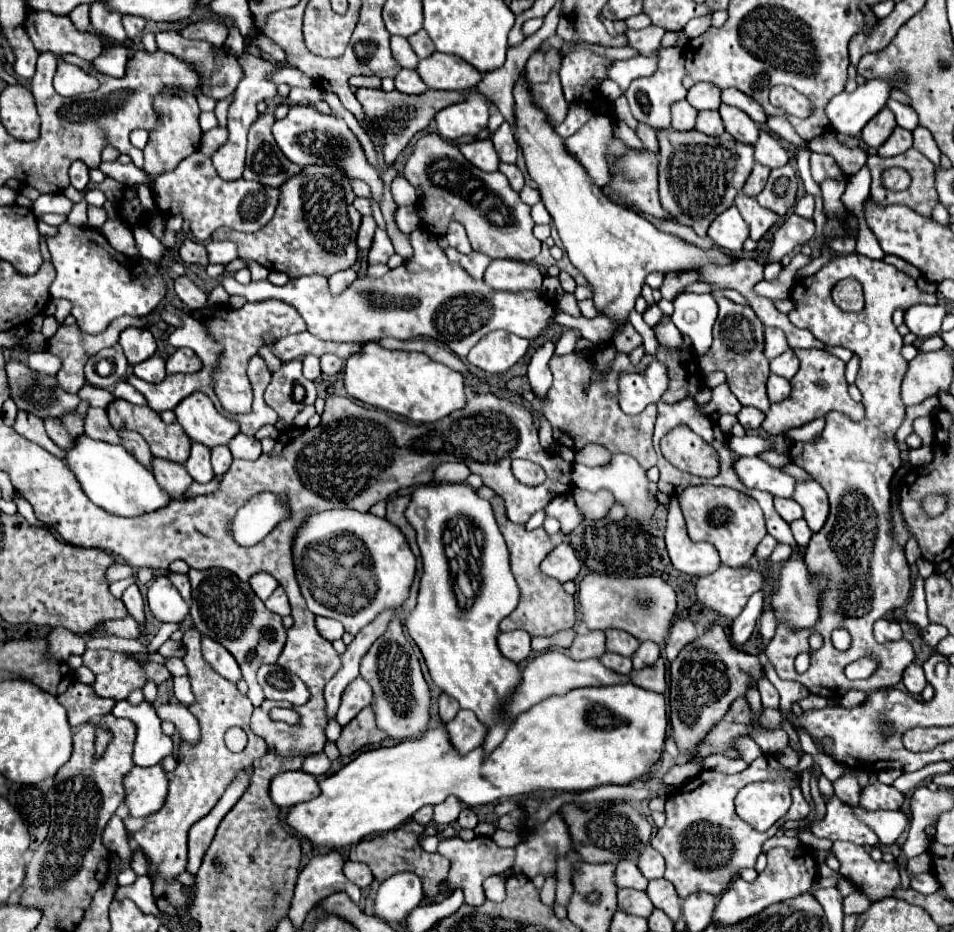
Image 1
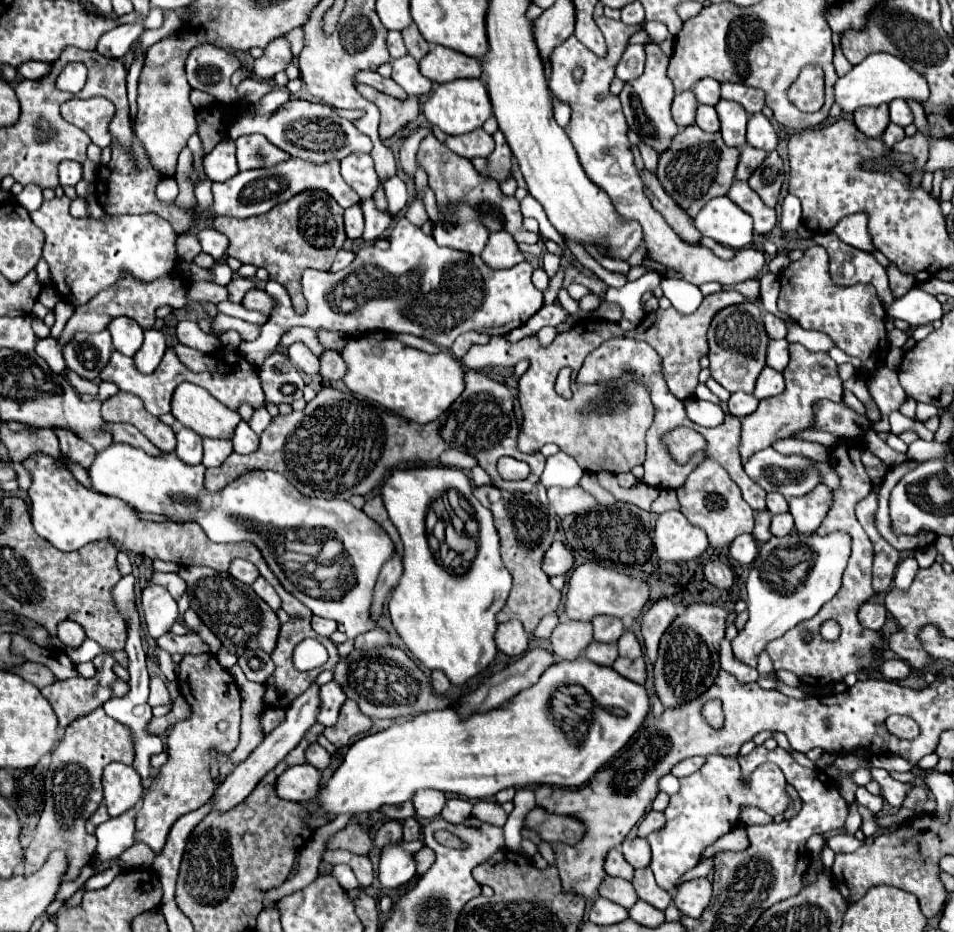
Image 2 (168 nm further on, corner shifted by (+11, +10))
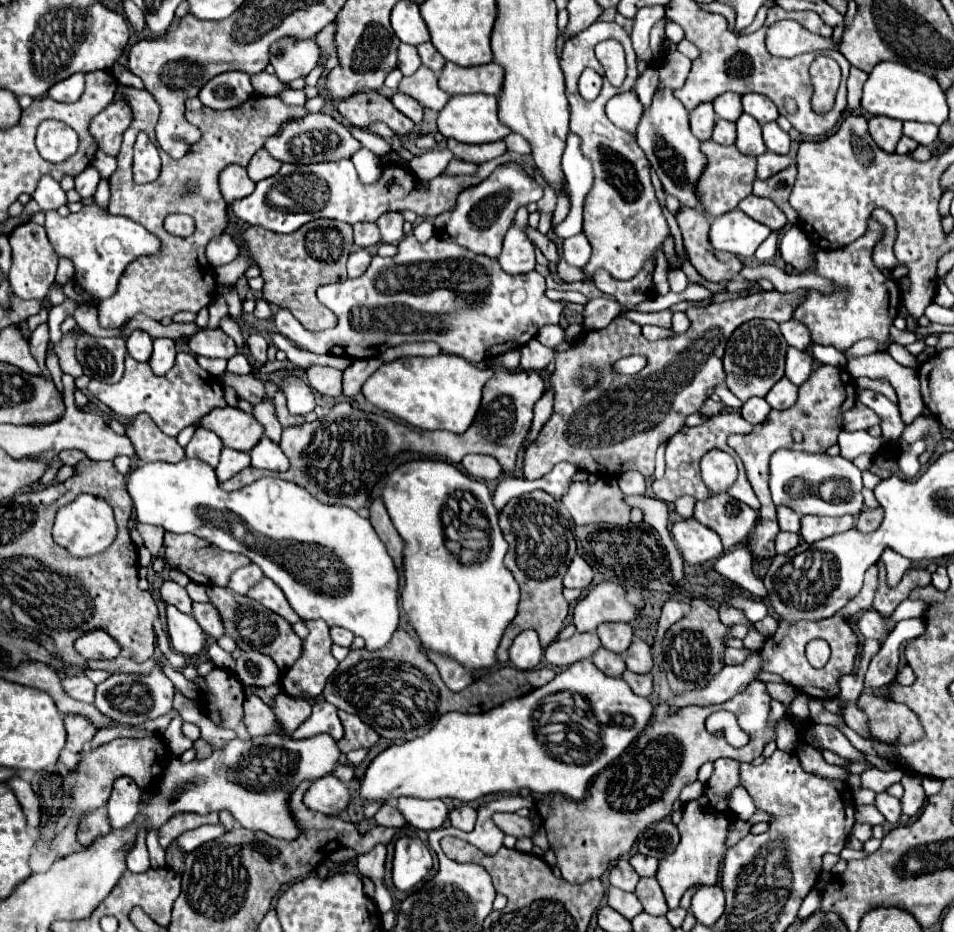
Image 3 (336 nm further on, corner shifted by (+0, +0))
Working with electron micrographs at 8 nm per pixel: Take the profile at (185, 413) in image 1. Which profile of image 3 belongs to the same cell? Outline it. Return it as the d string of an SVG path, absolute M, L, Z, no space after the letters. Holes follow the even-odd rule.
M236 407L212 409L200 419L200 427L214 431L222 439L224 447L238 451L250 451L254 443L264 435L264 429L254 419L254 415L244 413Z

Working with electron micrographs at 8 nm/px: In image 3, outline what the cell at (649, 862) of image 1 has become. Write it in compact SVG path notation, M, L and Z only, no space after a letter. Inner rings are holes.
M640 853L630 857L630 865L636 869L636 873L640 877L654 877L658 871L658 859L652 859L652 857L646 857Z

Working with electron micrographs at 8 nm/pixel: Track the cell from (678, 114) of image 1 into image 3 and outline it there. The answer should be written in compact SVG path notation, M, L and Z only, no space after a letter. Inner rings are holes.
M700 103L690 113L690 129L700 141L710 139L714 123L716 123L716 115L714 115L714 109L712 109L712 103Z

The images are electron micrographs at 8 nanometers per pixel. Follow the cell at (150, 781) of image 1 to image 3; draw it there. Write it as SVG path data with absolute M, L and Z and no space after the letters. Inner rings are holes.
M120 777L114 781L112 795L108 799L108 817L112 829L124 829L138 815L142 789L136 787L134 779Z

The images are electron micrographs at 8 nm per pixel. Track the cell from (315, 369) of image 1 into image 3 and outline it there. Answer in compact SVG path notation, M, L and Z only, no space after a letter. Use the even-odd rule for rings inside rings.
M308 367L306 377L310 387L318 393L328 397L342 395L342 371L336 371L332 367Z

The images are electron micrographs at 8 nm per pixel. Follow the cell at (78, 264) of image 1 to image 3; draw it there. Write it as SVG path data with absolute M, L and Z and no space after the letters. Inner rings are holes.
M86 205L68 217L60 217L58 211L48 211L44 227L54 251L74 263L76 285L96 301L104 301L114 295L120 275L134 259L142 255L158 255L162 247L160 239L140 223L134 223L128 217L104 213L98 205Z

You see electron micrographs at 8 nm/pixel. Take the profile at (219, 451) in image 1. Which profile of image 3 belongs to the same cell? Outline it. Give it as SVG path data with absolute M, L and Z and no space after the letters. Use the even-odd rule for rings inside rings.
M224 447L222 455L220 455L220 463L216 467L216 477L218 477L218 481L228 481L230 477L240 473L248 465L250 465L250 455L248 453Z

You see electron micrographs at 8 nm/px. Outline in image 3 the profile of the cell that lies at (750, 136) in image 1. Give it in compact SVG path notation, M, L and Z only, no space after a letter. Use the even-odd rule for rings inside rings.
M740 115L740 119L736 121L736 147L742 155L754 155L758 157L760 153L766 151L766 145L762 141L762 127L760 123L756 123L756 119L752 119L750 115Z

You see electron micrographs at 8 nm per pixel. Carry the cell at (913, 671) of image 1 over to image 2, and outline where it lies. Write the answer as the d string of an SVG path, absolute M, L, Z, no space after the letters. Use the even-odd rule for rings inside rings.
M891 659L891 661L883 661L877 671L885 677L885 679L905 679L909 673L911 673L911 667L901 661L901 659Z

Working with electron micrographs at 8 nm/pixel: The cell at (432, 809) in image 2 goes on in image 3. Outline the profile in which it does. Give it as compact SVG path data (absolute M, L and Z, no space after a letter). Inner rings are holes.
M404 797L398 799L398 809L406 817L406 821L422 831L432 831L440 829L442 823L448 817L448 807L440 799L424 801L424 799L414 799L414 797Z

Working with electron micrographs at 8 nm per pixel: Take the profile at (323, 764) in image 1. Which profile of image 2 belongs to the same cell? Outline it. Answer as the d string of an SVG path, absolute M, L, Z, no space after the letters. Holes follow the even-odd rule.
M313 743L313 745L309 745L309 749L305 751L305 757L307 757L307 763L311 763L313 767L317 767L317 769L327 769L329 767L329 763L331 763L331 755L319 745L319 743Z

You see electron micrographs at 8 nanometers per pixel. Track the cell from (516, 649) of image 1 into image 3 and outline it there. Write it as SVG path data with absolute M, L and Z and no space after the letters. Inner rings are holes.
M532 629L522 631L514 639L508 653L510 653L510 663L514 667L518 667L518 669L534 669L542 659L542 645L538 641L536 631L532 631Z

